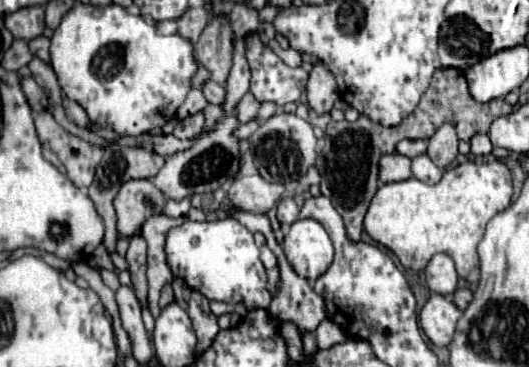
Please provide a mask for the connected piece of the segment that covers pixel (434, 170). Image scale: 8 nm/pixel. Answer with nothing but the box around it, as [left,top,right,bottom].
[411,153,443,185]

